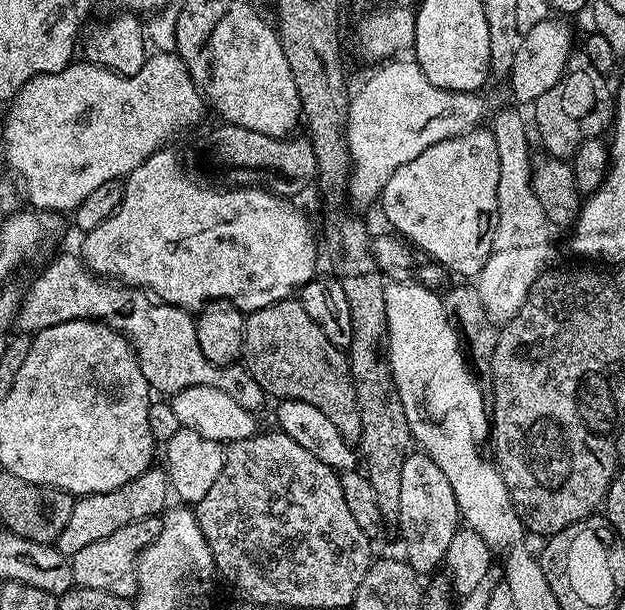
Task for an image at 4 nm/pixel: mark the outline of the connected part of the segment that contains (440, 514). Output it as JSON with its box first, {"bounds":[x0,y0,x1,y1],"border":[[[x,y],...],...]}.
{"bounds":[396,449,460,577],"border":[[[421,449],[411,450],[400,472],[400,509],[396,526],[402,530],[402,539],[406,542],[404,558],[419,576],[426,577],[429,571],[443,566],[448,545],[452,545],[452,537],[460,526],[460,512],[456,493],[452,493],[444,469]]]}

